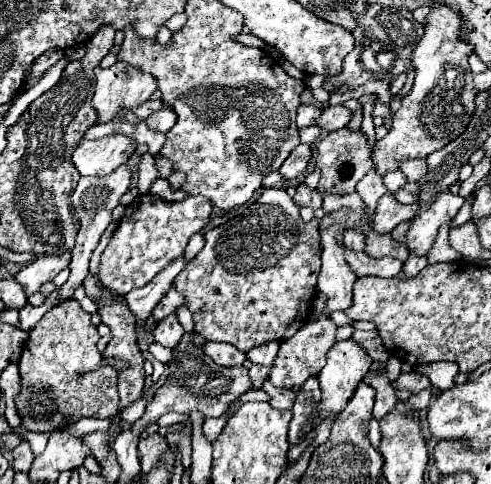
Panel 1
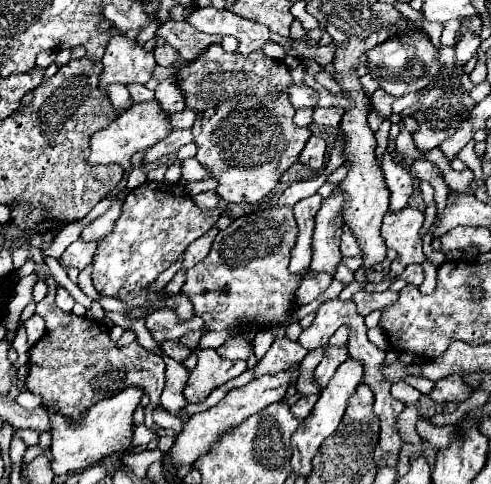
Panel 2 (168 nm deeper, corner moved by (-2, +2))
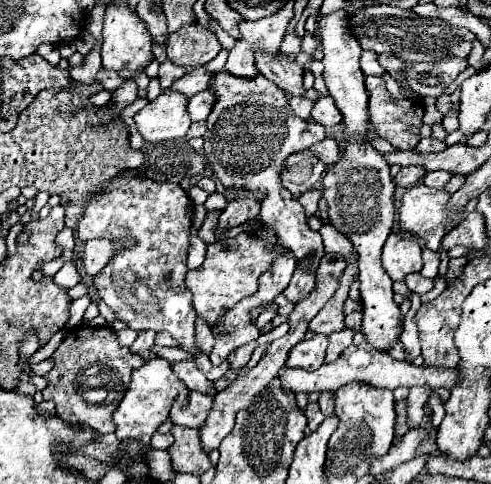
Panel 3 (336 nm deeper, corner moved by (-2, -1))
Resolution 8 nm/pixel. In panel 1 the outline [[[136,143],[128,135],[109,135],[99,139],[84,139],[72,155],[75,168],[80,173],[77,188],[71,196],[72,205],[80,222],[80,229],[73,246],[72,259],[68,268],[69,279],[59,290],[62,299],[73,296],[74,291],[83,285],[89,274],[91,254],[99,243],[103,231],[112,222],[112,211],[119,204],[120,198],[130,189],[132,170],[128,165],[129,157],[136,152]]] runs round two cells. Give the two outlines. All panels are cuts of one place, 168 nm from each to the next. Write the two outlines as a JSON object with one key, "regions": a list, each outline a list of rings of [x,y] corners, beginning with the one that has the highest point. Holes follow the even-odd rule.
{"regions":[[[[123,134],[84,139],[75,148],[72,161],[80,176],[104,177],[127,163],[135,149],[135,141]]],[[[120,165],[118,169],[112,171],[110,175],[104,177],[97,176],[80,176],[77,183],[77,188],[71,196],[72,205],[80,222],[80,229],[76,236],[76,241],[73,246],[72,259],[68,268],[70,269],[69,279],[62,285],[59,290],[62,299],[73,296],[74,291],[83,285],[86,277],[89,274],[89,263],[91,254],[99,243],[103,231],[107,229],[109,223],[112,222],[112,211],[119,204],[120,198],[130,189],[132,183],[132,170],[128,165]]]]}

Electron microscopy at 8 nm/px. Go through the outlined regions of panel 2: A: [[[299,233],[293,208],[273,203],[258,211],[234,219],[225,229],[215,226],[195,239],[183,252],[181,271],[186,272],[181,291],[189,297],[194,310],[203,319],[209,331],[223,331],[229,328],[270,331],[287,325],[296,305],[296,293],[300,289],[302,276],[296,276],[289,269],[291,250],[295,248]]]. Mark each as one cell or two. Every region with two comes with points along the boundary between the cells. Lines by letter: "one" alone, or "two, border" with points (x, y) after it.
A: two, border (219, 229), (210, 244), (209, 252), (187, 272)

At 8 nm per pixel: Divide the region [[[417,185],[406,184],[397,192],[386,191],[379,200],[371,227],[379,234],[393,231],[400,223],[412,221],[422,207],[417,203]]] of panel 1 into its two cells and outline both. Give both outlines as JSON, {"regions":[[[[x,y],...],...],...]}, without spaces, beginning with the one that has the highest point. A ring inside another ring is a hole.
{"regions":[[[[406,184],[394,193],[394,197],[399,200],[401,204],[416,204],[417,191],[416,184]]],[[[386,191],[379,200],[371,227],[379,234],[389,233],[400,223],[412,221],[421,209],[422,207],[418,203],[401,204],[399,200],[395,199],[394,193]]]]}

